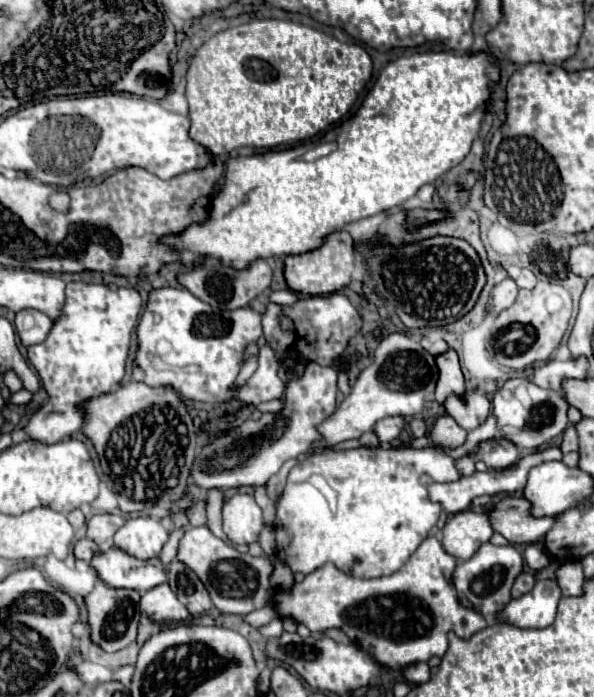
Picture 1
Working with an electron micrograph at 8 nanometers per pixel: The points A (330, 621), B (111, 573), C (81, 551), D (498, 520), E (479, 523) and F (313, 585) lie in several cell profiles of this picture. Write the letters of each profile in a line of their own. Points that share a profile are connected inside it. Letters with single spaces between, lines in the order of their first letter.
A F
B
C
D
E

